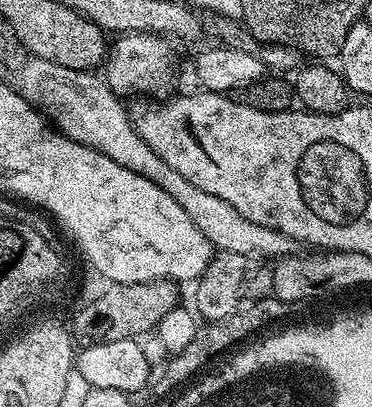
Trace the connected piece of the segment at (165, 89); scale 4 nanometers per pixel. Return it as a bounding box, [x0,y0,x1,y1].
[104,31,178,101]

